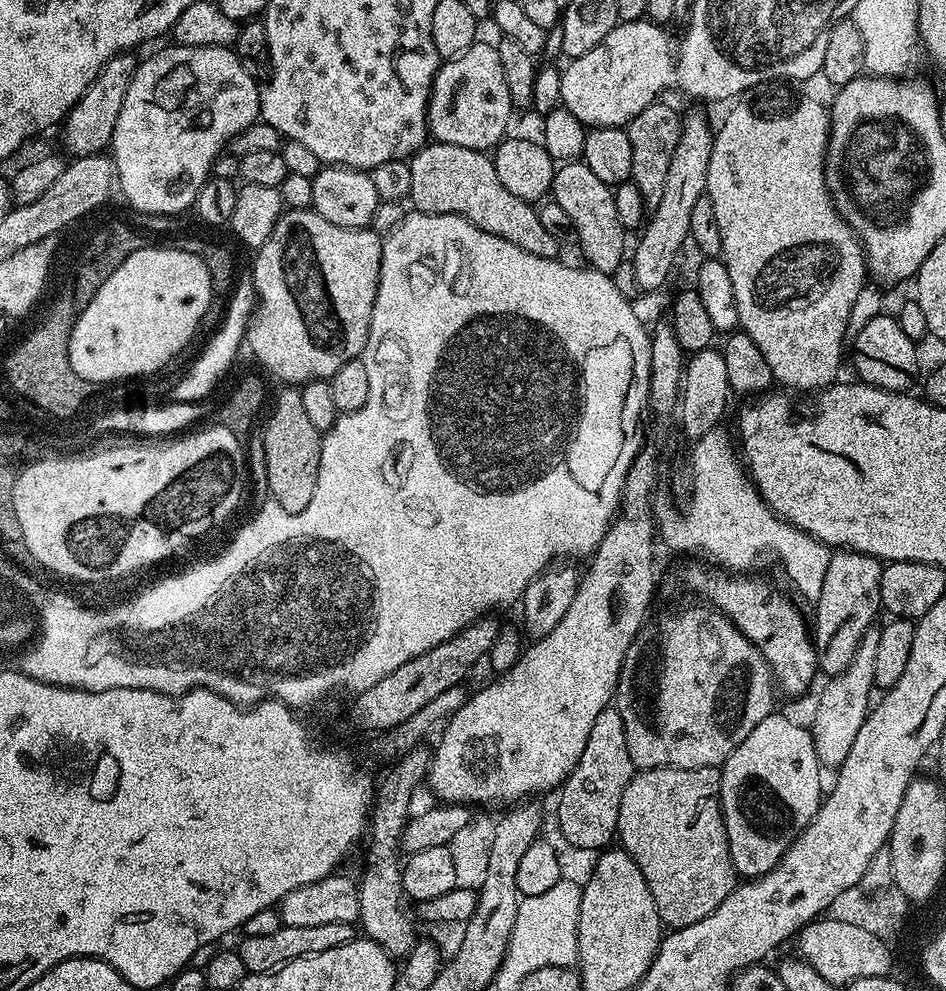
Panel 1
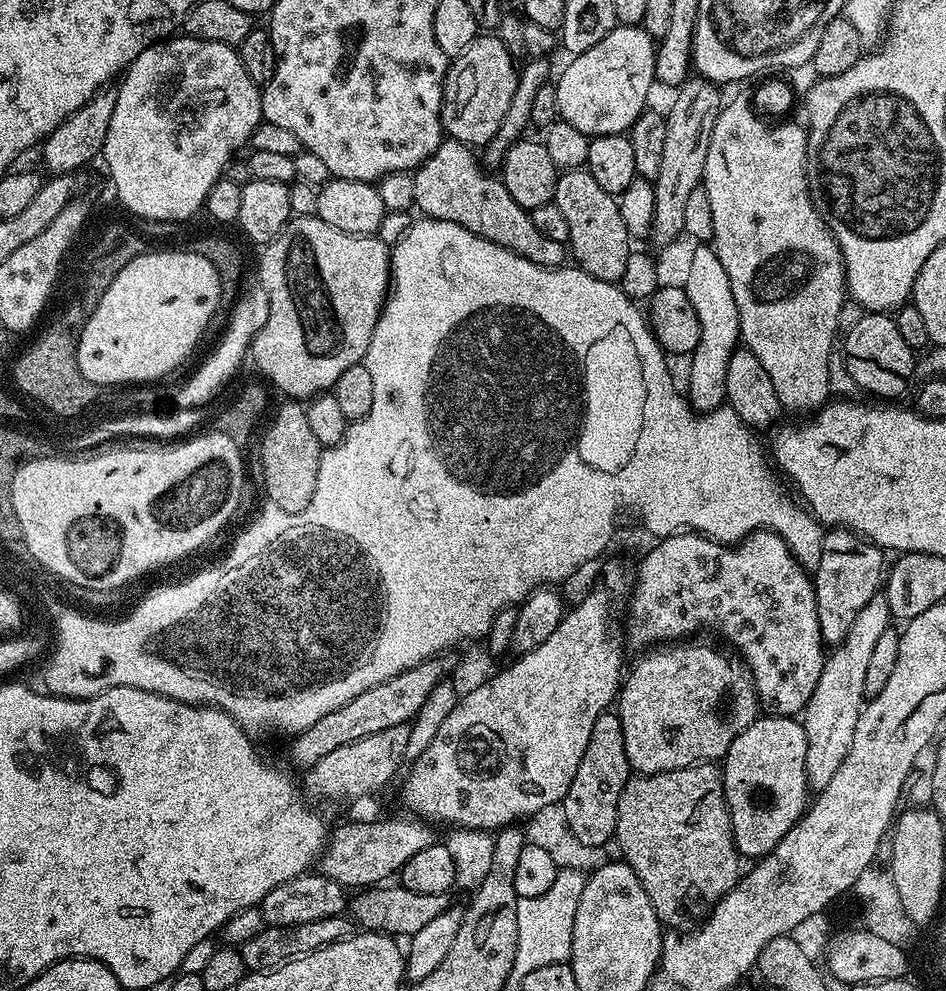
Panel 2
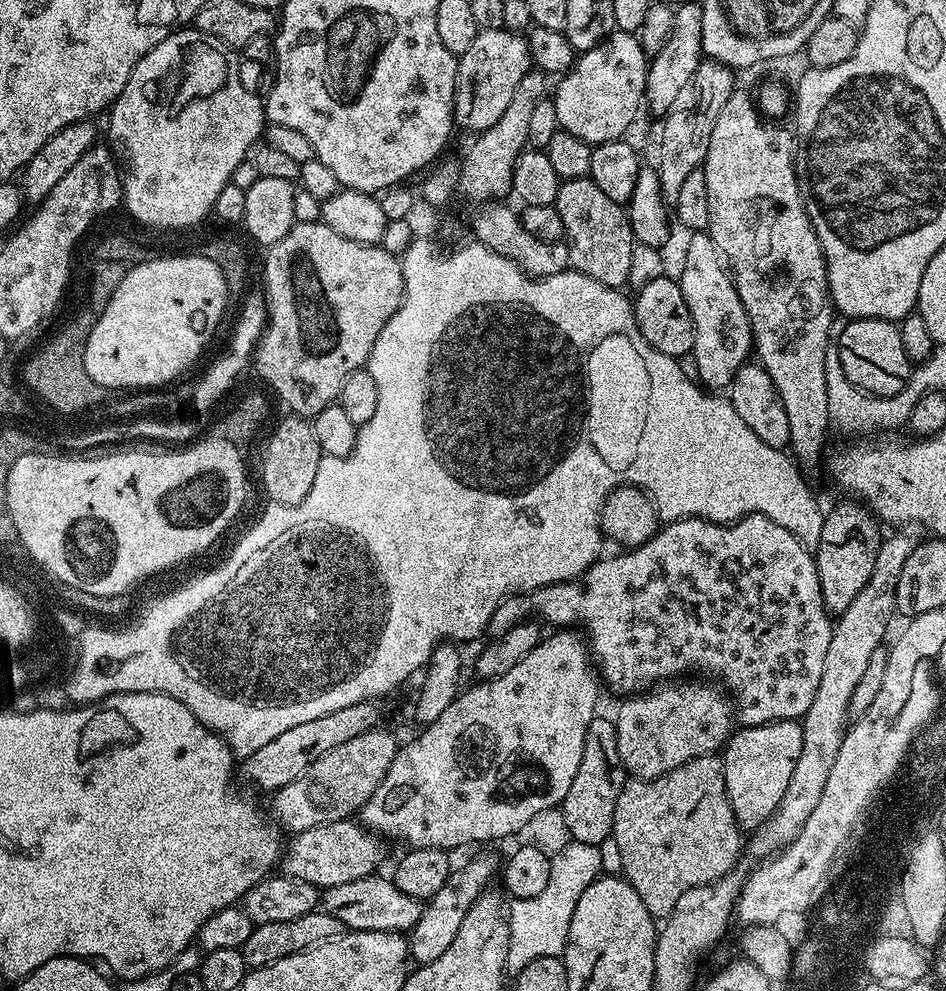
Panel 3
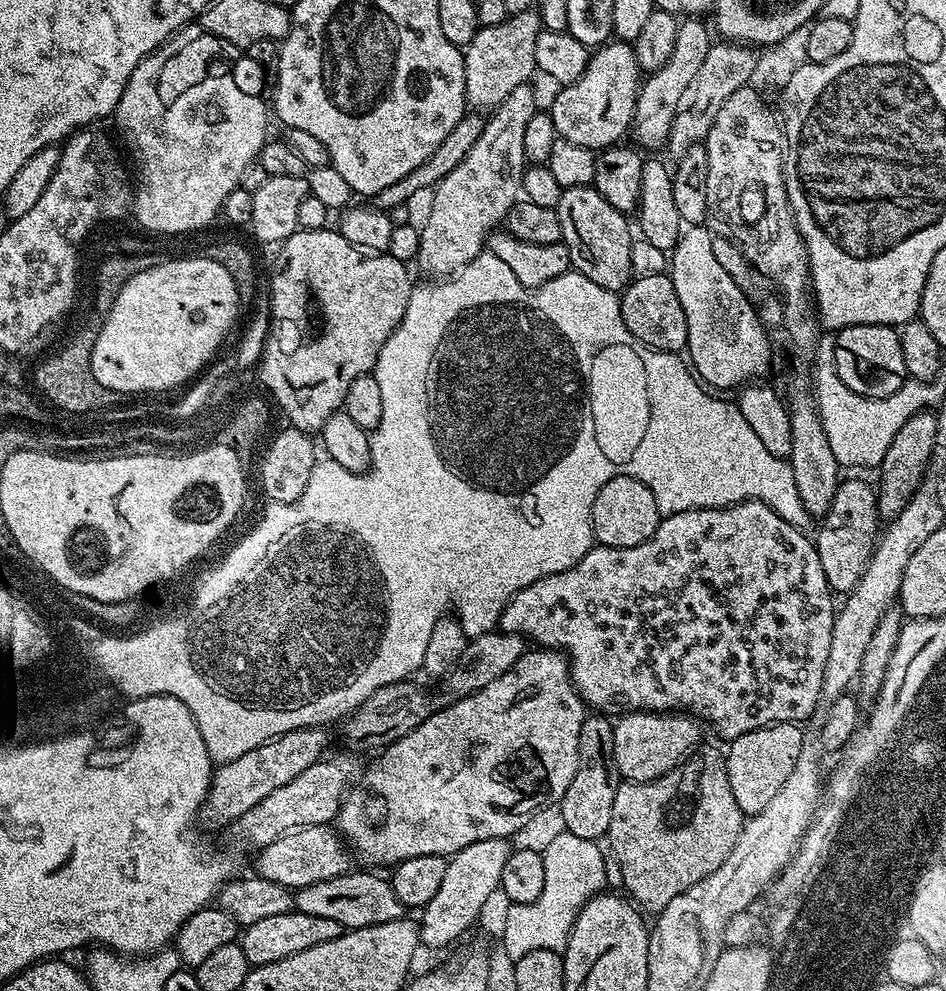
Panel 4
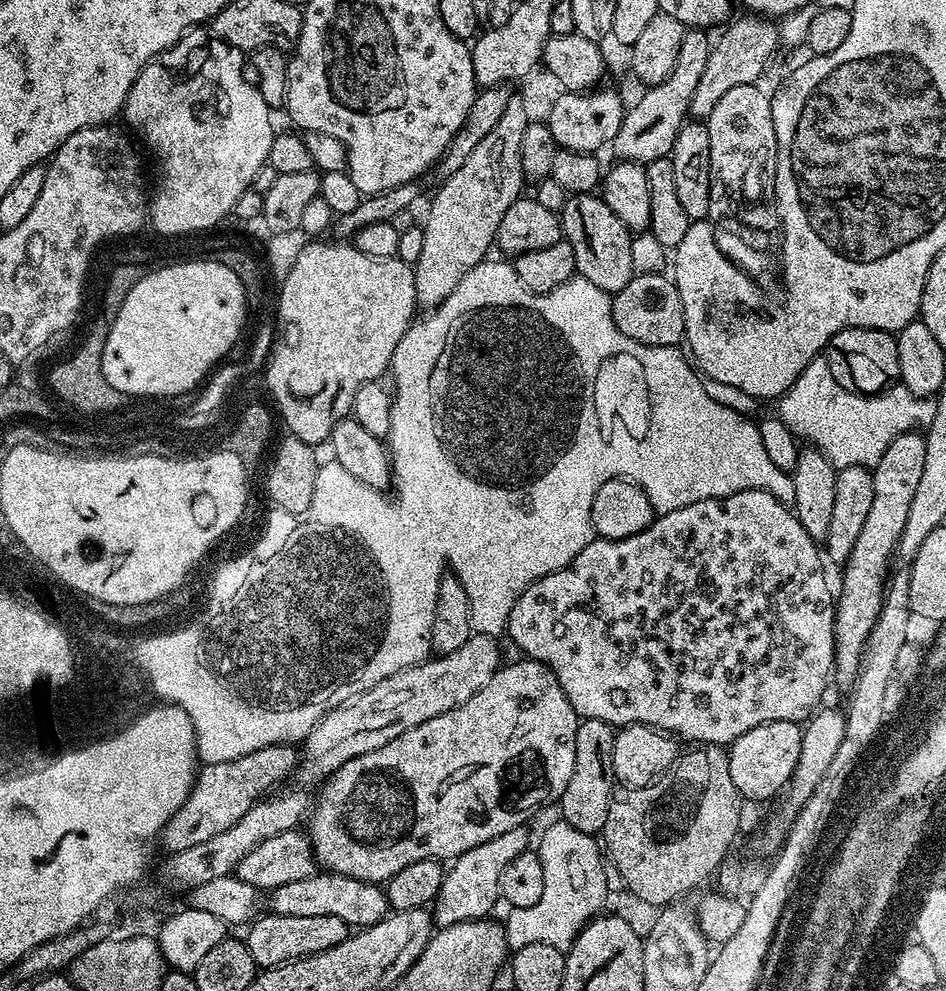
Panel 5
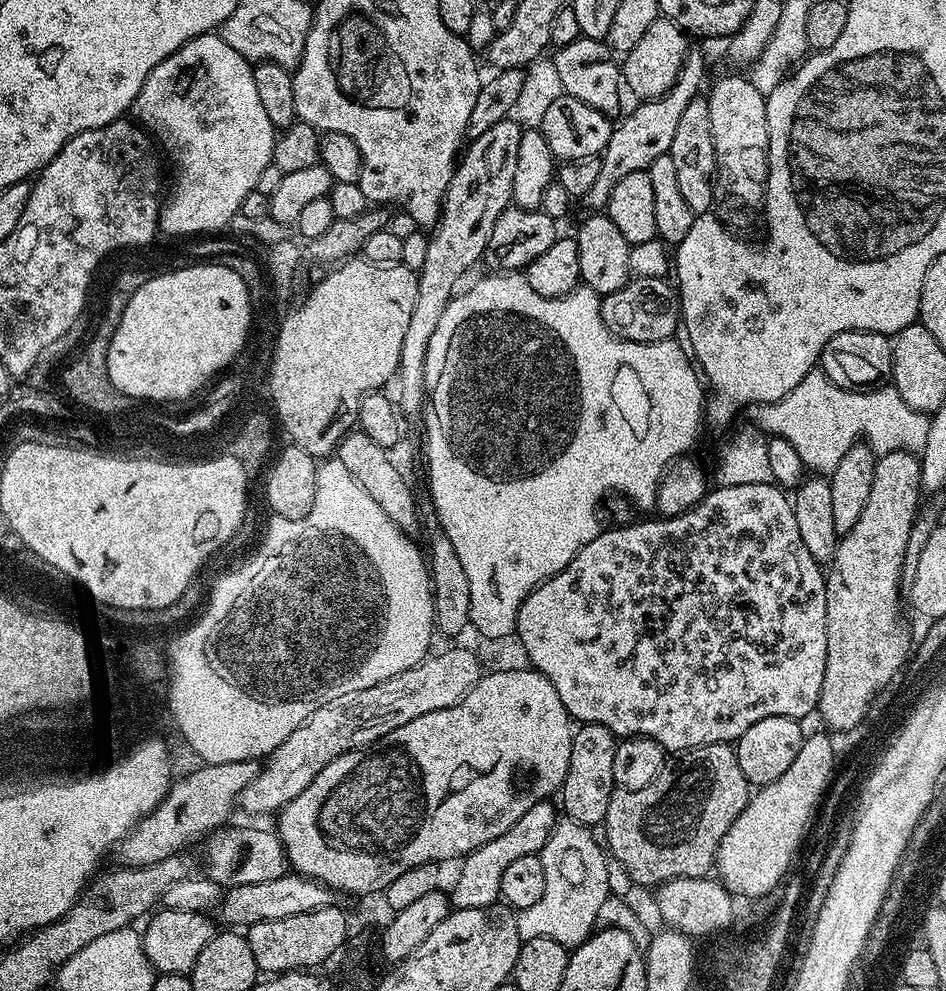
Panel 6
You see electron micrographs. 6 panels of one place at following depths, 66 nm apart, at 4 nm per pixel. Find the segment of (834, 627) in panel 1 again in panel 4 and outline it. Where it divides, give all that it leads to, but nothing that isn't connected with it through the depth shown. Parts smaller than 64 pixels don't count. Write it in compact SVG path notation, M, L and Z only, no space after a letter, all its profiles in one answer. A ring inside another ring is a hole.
M852 474L849 480L848 477L841 479L834 494L834 502L830 502L830 510L819 521L820 533L814 536L818 562L822 562L822 570L826 574L828 584L836 594L851 592L862 578L876 548L878 529L882 524L882 517L876 505L877 489L873 485L871 488L866 481L859 480L856 476L859 475Z

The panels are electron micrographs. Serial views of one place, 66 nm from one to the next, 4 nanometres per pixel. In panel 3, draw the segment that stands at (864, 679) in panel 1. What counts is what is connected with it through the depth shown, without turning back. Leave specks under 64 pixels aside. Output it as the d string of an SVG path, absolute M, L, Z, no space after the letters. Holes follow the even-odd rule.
M892 536L881 539L878 558L874 561L874 574L870 574L870 582L862 588L862 594L850 602L844 612L839 613L832 629L830 647L826 650L826 663L822 665L822 678L818 681L818 690L814 693L814 702L810 702L810 710L802 718L802 754L798 754L798 762L794 766L794 774L790 774L790 786L786 786L786 794L778 806L778 810L766 823L751 833L752 841L747 841L746 848L759 858L768 858L785 848L806 826L806 818L818 806L818 798L822 798L822 790L826 787L826 778L830 778L830 769L834 767L834 758L838 758L838 750L842 746L842 738L850 724L848 707L850 694L854 694L854 686L862 682L862 674L870 662L870 654L885 643L884 635L888 632L888 623L897 615L896 591L898 578L902 574L902 566L906 566L906 558L916 549L917 541L908 536Z

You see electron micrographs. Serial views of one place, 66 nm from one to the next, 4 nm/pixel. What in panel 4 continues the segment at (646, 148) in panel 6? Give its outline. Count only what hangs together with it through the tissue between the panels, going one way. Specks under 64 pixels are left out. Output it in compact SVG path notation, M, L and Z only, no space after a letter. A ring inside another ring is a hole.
M684 18L680 20L680 25L678 26L678 35L676 38L676 41L674 41L674 49L673 49L673 53L670 54L670 59L668 62L666 62L666 64L662 67L659 68L658 71L651 73L642 83L641 83L641 88L640 90L637 92L637 98L636 98L636 106L635 106L635 118L633 120L633 127L632 127L632 136L634 138L636 138L637 142L635 141L635 143L639 146L639 147L646 147L646 148L654 148L658 145L660 145L660 147L667 141L667 138L669 136L669 132L670 132L670 126L673 125L673 118L674 118L674 114L677 113L677 108L678 108L678 103L679 103L679 99L682 98L683 95L683 91L685 91L687 89L688 86L690 86L691 83L691 79L693 79L695 77L696 74L698 74L699 71L699 67L702 66L703 63L703 59L706 58L707 54L709 53L709 50L712 49L713 43L714 43L714 36L713 33L710 31L709 28L709 32L708 33L708 28L706 25L704 25L705 21L703 19L700 18Z

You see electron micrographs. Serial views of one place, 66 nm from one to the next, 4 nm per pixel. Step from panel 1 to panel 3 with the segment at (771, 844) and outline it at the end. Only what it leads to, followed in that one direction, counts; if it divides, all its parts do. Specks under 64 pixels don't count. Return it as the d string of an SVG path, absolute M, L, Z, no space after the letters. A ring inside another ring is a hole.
M795 720L741 727L728 737L722 749L724 777L728 801L741 829L758 829L775 814L786 794L786 786L790 786L790 774L794 774L798 754L802 754L802 730Z

